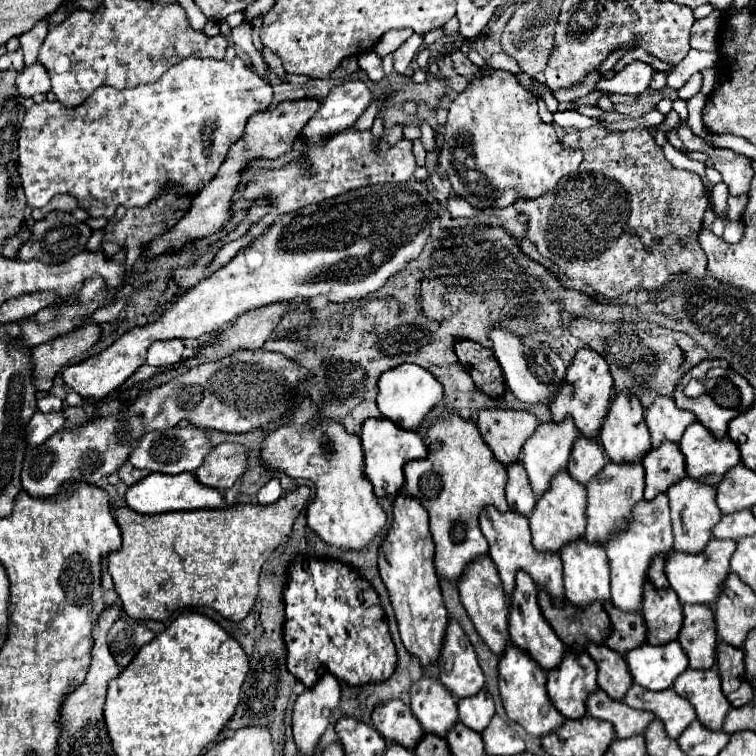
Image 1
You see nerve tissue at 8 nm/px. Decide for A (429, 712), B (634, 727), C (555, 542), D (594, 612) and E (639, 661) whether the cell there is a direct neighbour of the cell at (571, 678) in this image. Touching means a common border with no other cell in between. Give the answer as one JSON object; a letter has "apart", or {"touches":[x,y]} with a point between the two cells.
{"A":"apart","B":{"touches":[588,700]},"C":"apart","D":{"touches":[574,654]},"E":"apart"}

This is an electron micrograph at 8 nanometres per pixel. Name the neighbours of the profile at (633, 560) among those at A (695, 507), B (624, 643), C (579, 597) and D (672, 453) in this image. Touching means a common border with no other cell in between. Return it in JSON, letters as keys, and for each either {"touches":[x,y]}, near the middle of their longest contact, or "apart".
{"A":{"touches":[670,521]},"B":{"touches":[622,610]},"C":{"touches":[609,573]},"D":{"touches":[655,497]}}

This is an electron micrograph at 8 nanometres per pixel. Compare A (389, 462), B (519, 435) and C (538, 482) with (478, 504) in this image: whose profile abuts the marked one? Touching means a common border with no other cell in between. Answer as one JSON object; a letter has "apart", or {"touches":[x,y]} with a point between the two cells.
{"A":{"touches":[414,460]},"B":{"touches":[488,446]},"C":"apart"}

